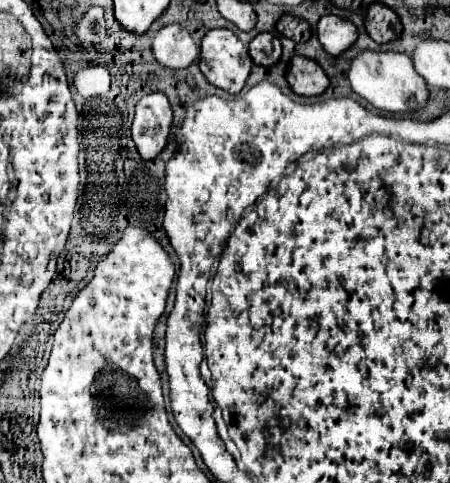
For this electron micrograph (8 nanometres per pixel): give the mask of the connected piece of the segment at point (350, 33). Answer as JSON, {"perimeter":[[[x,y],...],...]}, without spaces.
{"perimeter":[[[328,14],[328,16],[322,16],[318,22],[318,38],[324,50],[336,56],[336,54],[342,54],[344,48],[348,48],[352,42],[356,42],[358,30],[350,20]]]}

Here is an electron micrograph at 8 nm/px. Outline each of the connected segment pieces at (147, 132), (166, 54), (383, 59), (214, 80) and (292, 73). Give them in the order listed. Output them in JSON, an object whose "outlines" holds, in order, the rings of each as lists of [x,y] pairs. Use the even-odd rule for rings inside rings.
{"outlines":[[[[152,92],[136,104],[132,140],[144,160],[154,160],[166,146],[172,124],[172,108],[164,92]]],[[[176,22],[166,24],[156,32],[152,50],[156,60],[172,70],[188,68],[198,58],[198,46],[190,32]]],[[[362,50],[352,62],[348,70],[348,78],[352,84],[352,90],[368,100],[372,106],[386,110],[386,112],[404,112],[410,110],[410,100],[416,104],[416,108],[422,108],[428,100],[428,86],[424,78],[420,78],[412,70],[412,60],[406,54],[400,52],[372,52],[372,50]]],[[[214,28],[202,38],[198,66],[210,84],[238,94],[250,74],[252,58],[232,30]]],[[[298,54],[290,60],[290,70],[286,74],[286,80],[296,94],[304,96],[322,94],[330,84],[328,76],[324,74],[324,70],[318,66],[316,60]]]]}

